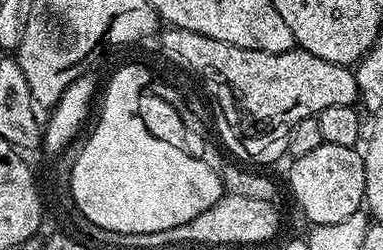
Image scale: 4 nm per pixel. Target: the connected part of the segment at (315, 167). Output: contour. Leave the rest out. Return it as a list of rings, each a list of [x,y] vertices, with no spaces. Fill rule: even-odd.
[[[324,143],[317,146],[317,150],[309,150],[309,154],[294,157],[290,162],[294,203],[301,210],[305,210],[312,225],[341,222],[341,218],[349,218],[349,214],[358,212],[364,207],[367,194],[365,162],[363,152],[358,147]]]

